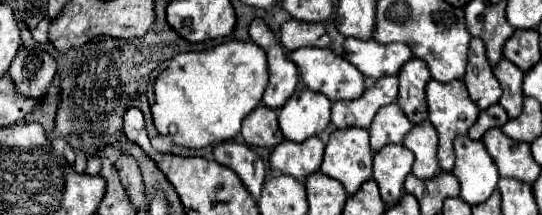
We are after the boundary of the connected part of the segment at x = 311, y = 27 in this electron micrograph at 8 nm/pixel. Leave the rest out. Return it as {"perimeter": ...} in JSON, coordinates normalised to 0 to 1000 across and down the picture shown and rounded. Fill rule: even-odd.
{"perimeter":[[[531,93],[517,121],[517,205],[535,242],[550,233],[561,214],[587,214],[587,223],[605,223],[609,177],[601,158],[601,130],[594,102],[550,102],[550,93]]]}

